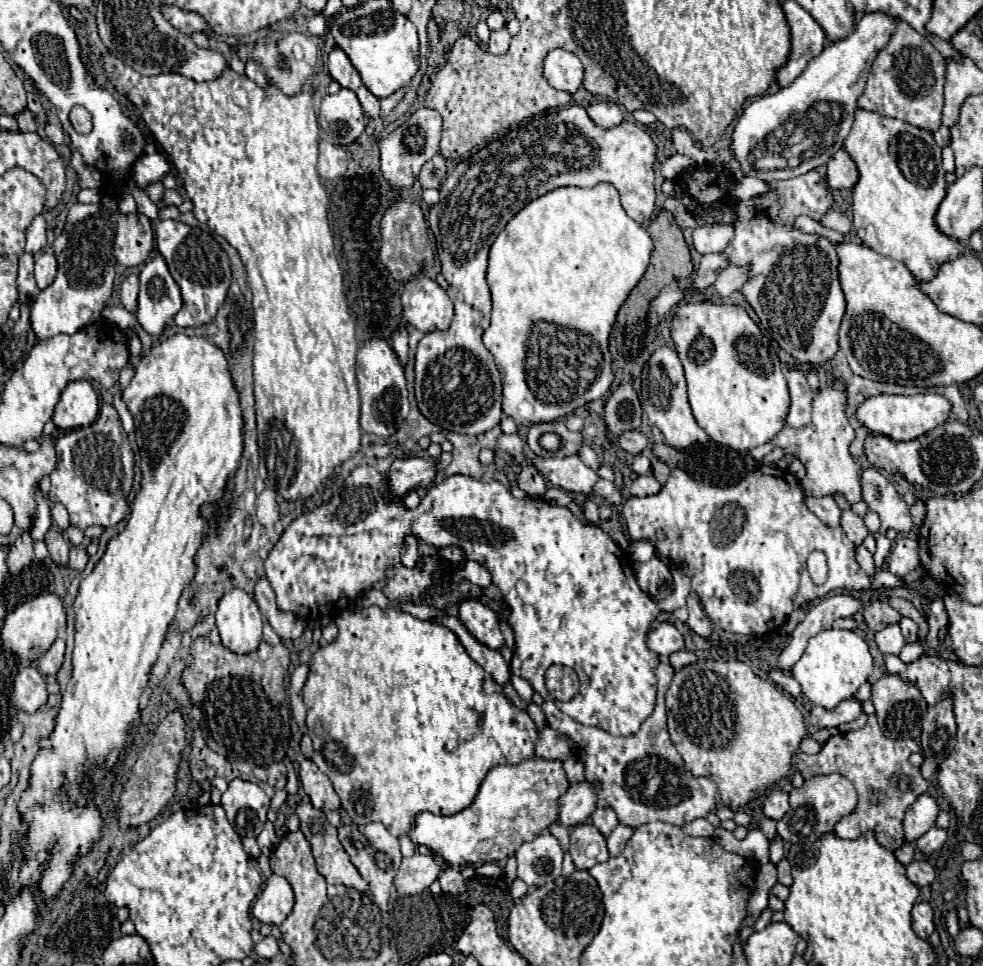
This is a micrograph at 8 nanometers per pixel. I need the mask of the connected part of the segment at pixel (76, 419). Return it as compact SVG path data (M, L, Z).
M78 380L70 382L56 404L52 422L60 430L74 430L88 426L98 416L98 398L90 382Z

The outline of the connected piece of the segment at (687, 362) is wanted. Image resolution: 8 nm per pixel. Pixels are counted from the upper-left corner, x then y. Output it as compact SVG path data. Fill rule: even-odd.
M682 302L670 324L670 336L684 366L688 382L688 398L698 426L718 444L746 452L770 442L782 428L790 406L786 378L780 360L770 342L760 332L758 324L738 304L712 302Z

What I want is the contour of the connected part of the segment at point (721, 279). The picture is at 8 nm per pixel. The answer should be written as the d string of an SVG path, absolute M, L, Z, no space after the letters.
M730 266L724 272L720 272L714 286L722 298L728 298L734 290L740 290L746 280L748 280L748 266Z

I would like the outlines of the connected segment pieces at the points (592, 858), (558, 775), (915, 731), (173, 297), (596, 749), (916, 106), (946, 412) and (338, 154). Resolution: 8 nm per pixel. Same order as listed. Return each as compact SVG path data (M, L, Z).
M580 824L570 830L570 854L574 860L574 866L578 870L590 870L594 864L606 862L608 860L608 848L606 848L606 838L600 834L598 828L592 824Z
M530 758L516 766L496 766L484 778L474 802L454 816L420 812L408 832L412 844L426 846L452 866L504 862L524 842L534 840L558 818L558 798L568 790L562 762Z
M884 676L872 686L872 704L876 708L880 730L886 738L912 738L916 742L920 740L922 718L926 716L926 700L920 696L920 690L916 686L904 684L904 680L898 676Z
M152 258L140 270L140 294L136 310L140 326L148 334L160 336L180 308L180 286L170 276L164 258Z
M662 662L656 668L656 708L642 722L640 730L630 736L612 736L602 728L582 726L574 718L560 712L554 702L542 704L542 712L546 714L548 726L574 742L576 756L586 768L586 780L598 788L596 806L612 808L618 816L618 822L630 828L638 828L656 820L674 826L684 826L686 822L706 818L710 812L716 810L716 784L708 778L694 778L690 770L686 770L684 760L674 748L666 728L664 694L672 682L672 676L674 670L668 662Z
M908 22L897 25L896 38L888 44L888 54L882 60L874 60L868 73L868 82L858 98L858 106L882 116L904 120L928 132L936 132L940 126L940 114L944 104L944 72L946 60L942 54Z
M878 394L866 398L854 418L866 426L872 434L884 434L892 440L914 440L924 432L930 432L938 424L944 424L950 416L950 404L940 394L914 394L914 396L894 396L894 394Z
M326 140L320 142L320 156L318 156L318 174L322 178L338 178L346 172L348 158L340 146L334 146Z

